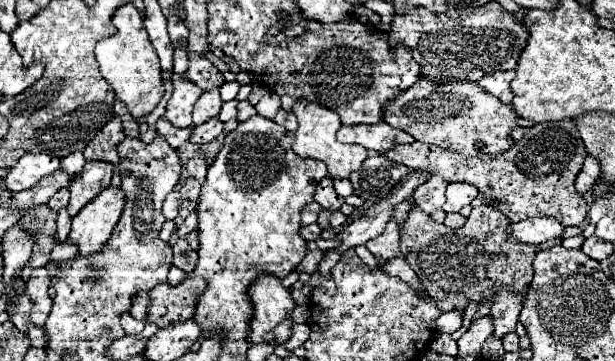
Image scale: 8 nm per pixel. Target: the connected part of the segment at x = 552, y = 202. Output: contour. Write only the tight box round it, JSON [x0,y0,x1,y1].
[384,119,586,227]

